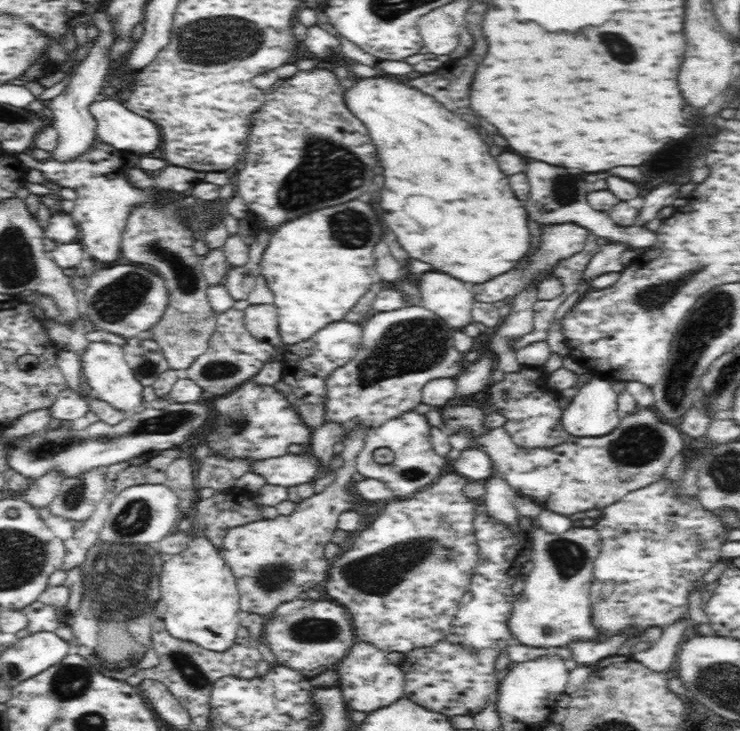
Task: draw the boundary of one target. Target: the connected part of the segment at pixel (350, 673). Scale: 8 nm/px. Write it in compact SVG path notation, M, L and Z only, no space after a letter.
M365 642L355 644L356 646L353 645L341 660L338 670L340 688L348 708L366 713L380 706L388 706L388 702L403 699L405 697L404 671L399 666L394 666L386 658L387 653L378 650L375 646Z

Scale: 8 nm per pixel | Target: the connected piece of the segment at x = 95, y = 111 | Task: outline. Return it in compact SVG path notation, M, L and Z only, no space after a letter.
M122 100L94 101L88 110L95 120L95 136L99 141L126 153L149 154L156 150L160 142L156 126L128 110Z

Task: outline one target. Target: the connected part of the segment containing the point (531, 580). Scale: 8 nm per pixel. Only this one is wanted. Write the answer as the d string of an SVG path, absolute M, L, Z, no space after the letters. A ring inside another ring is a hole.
M516 494L513 505L518 508L522 518L522 504L530 504L530 516L527 516L529 524L534 526L530 532L532 544L532 558L534 568L524 577L524 590L521 595L516 595L512 601L512 610L509 610L505 620L505 628L511 634L513 644L527 646L527 648L552 649L567 647L572 642L606 642L608 635L600 633L600 629L592 623L591 600L589 586L593 577L593 562L602 550L602 538L598 531L592 527L572 527L562 534L550 534L540 527L538 516L543 511L542 506L532 497Z

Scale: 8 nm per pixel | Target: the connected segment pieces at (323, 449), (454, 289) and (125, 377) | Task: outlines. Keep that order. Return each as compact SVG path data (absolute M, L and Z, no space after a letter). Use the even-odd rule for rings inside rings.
M324 421L320 426L311 428L311 437L307 448L312 450L314 455L320 459L320 464L327 471L330 461L336 455L334 453L334 444L345 433L344 425L338 421Z
M428 272L420 280L421 306L443 320L452 331L463 330L472 324L475 295L468 283L460 282L448 274Z
M94 341L85 351L80 353L82 375L86 377L86 383L91 390L96 392L98 399L106 402L117 412L132 415L142 408L145 400L142 396L143 386L136 379L136 375L128 366L123 357L121 346L114 343Z

